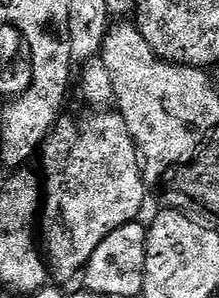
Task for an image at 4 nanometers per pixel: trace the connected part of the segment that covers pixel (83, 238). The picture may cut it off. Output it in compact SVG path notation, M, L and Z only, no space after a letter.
M85 110L82 116L62 115L57 125L53 127L52 132L45 138L45 143L39 149L39 161L41 160L40 171L43 173L43 251L47 257L47 263L50 273L61 280L69 280L73 275L80 273L84 269L86 262L95 254L99 242L111 234L111 230L119 230L119 226L127 226L138 219L141 207L145 204L145 191L147 185L142 172L142 156L138 152L137 143L133 140L131 132L127 130L127 122L117 110Z

